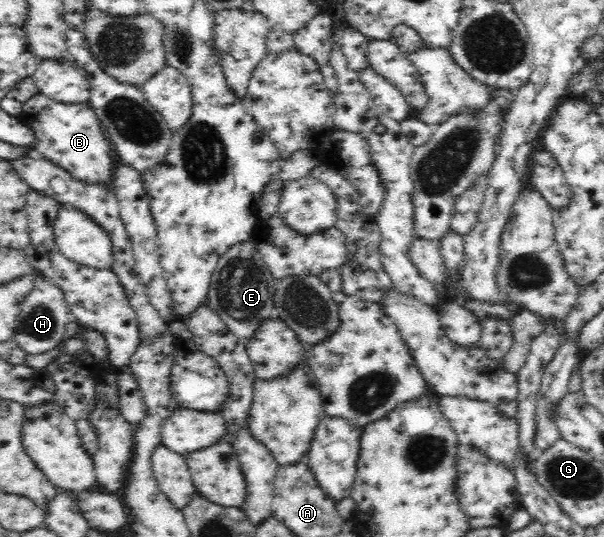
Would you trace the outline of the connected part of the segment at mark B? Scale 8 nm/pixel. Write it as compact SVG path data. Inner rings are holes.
M37 93L22 105L19 121L33 131L33 148L42 154L43 159L59 165L85 184L105 185L109 191L114 190L111 186L118 160L112 143L89 104L62 103Z

